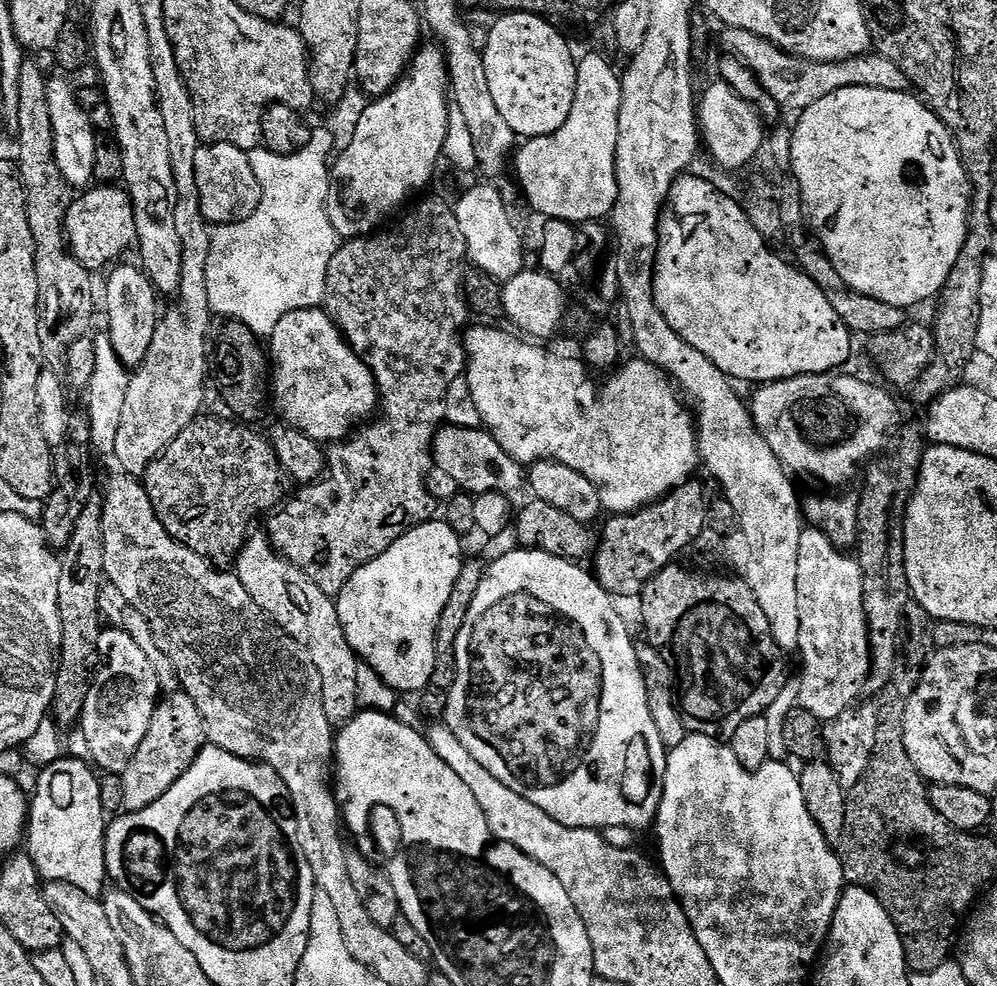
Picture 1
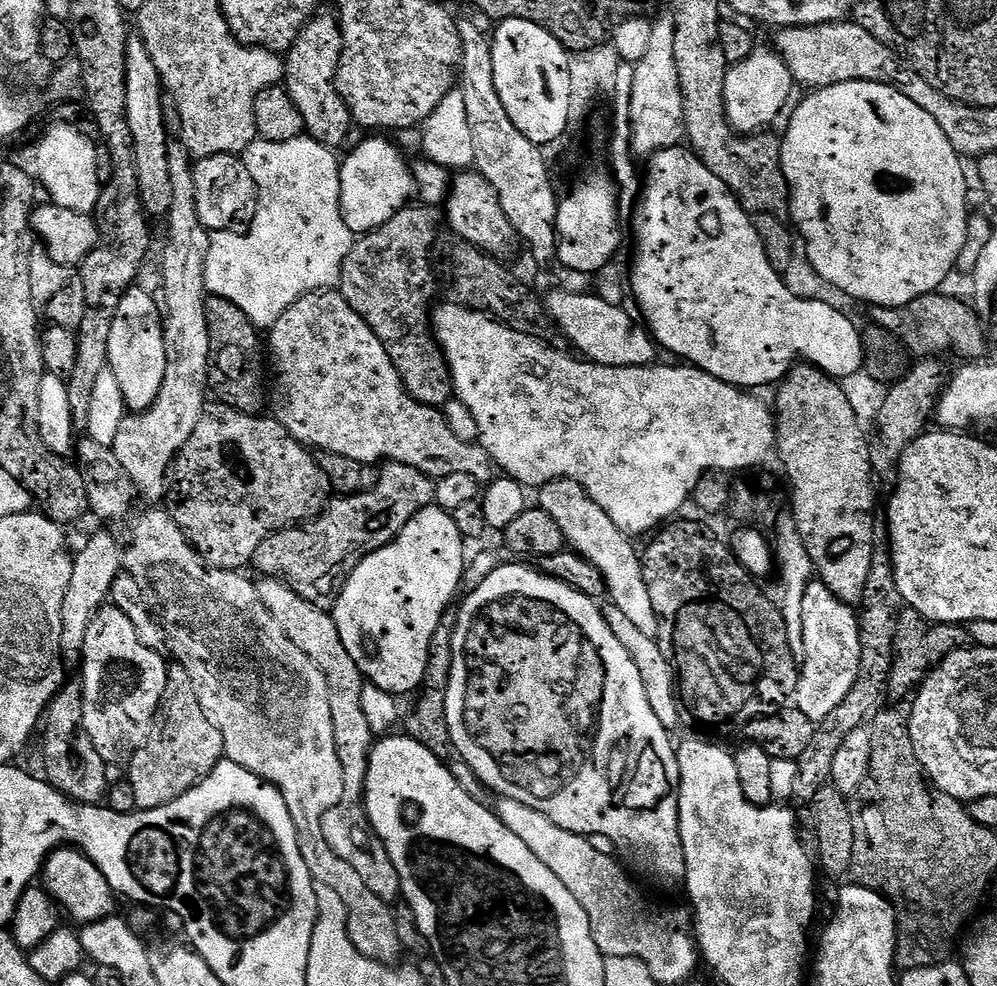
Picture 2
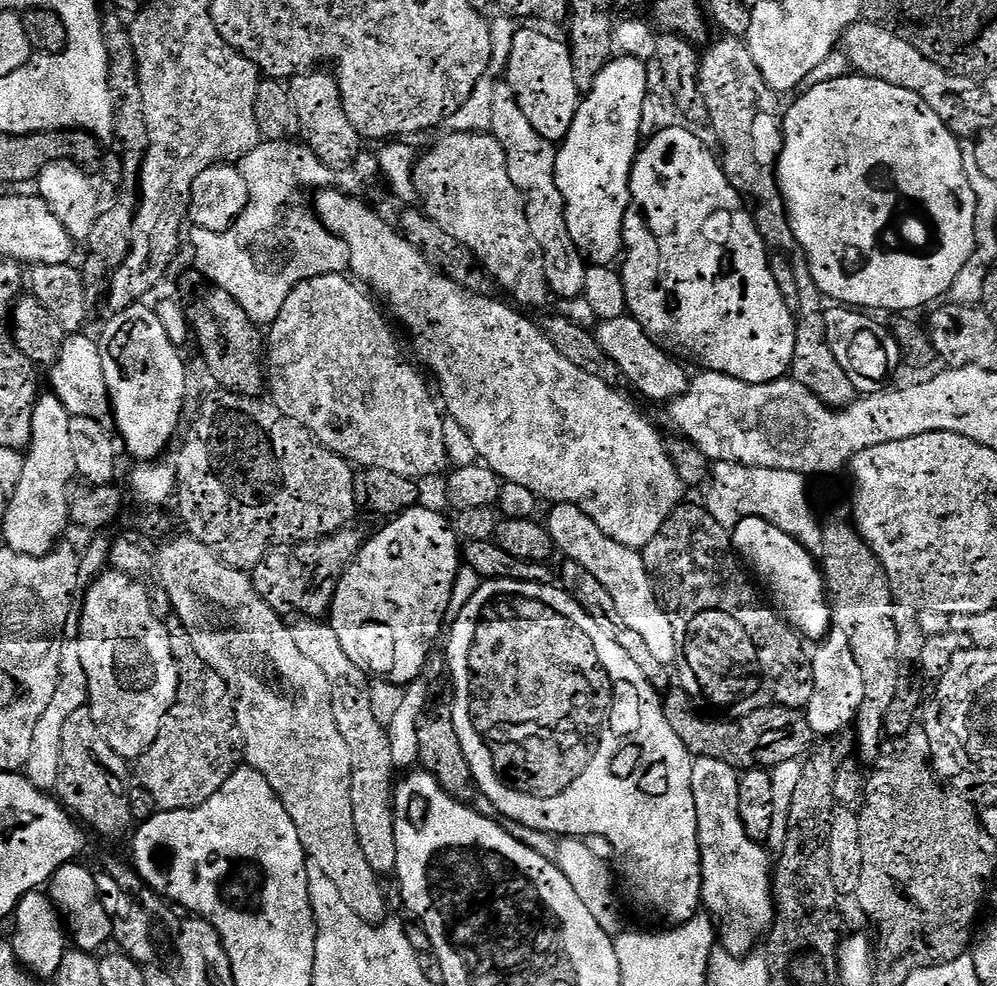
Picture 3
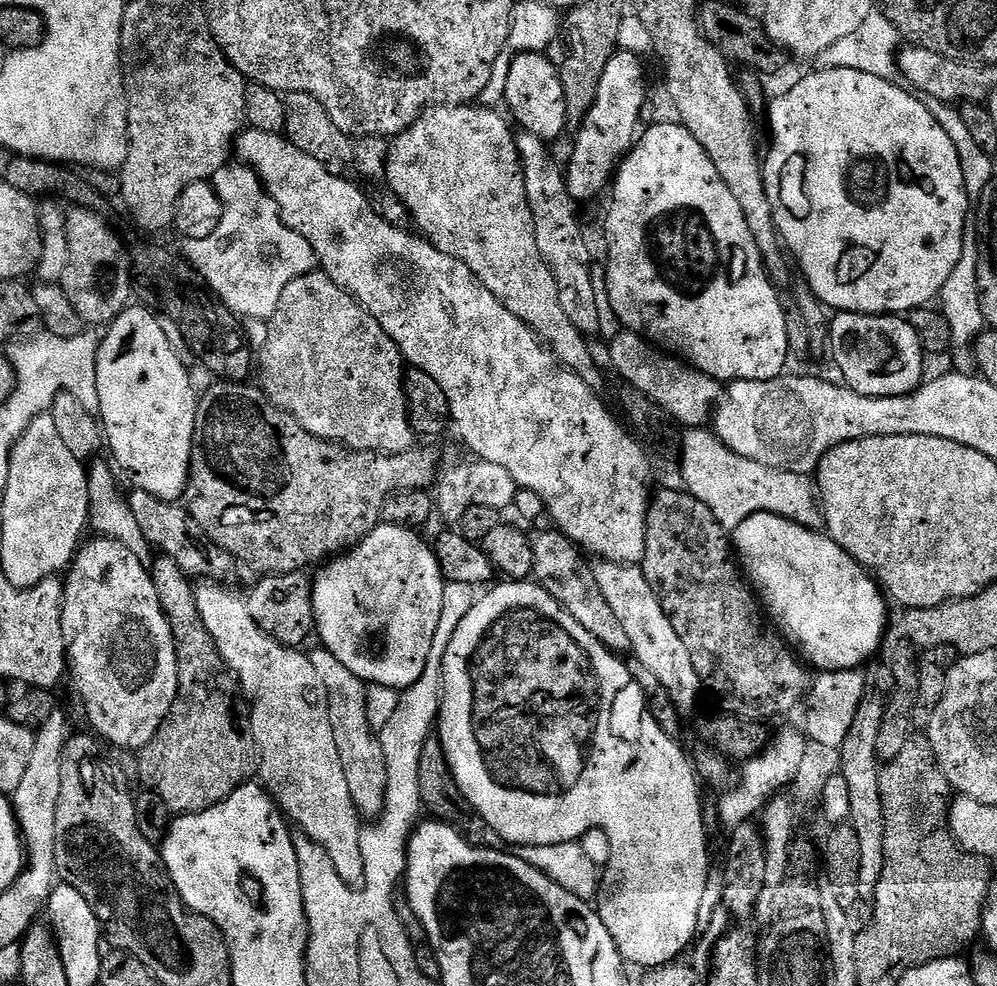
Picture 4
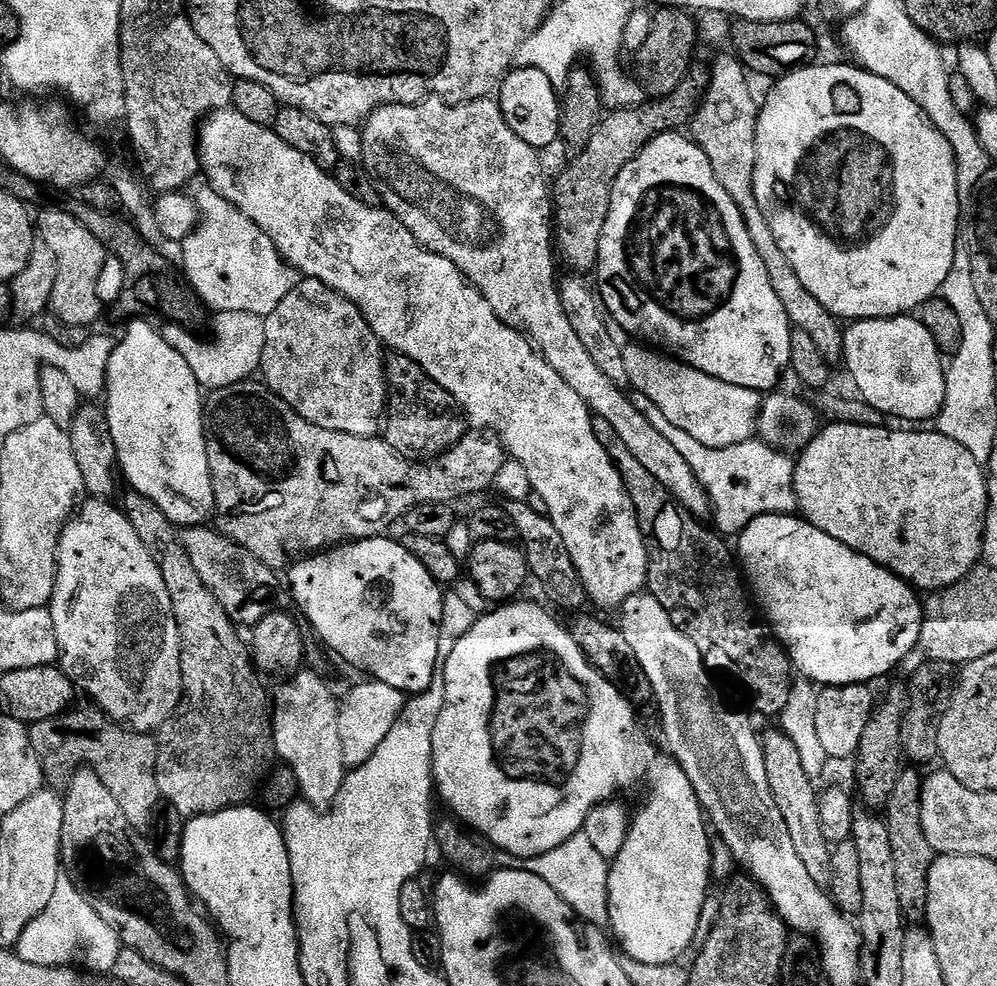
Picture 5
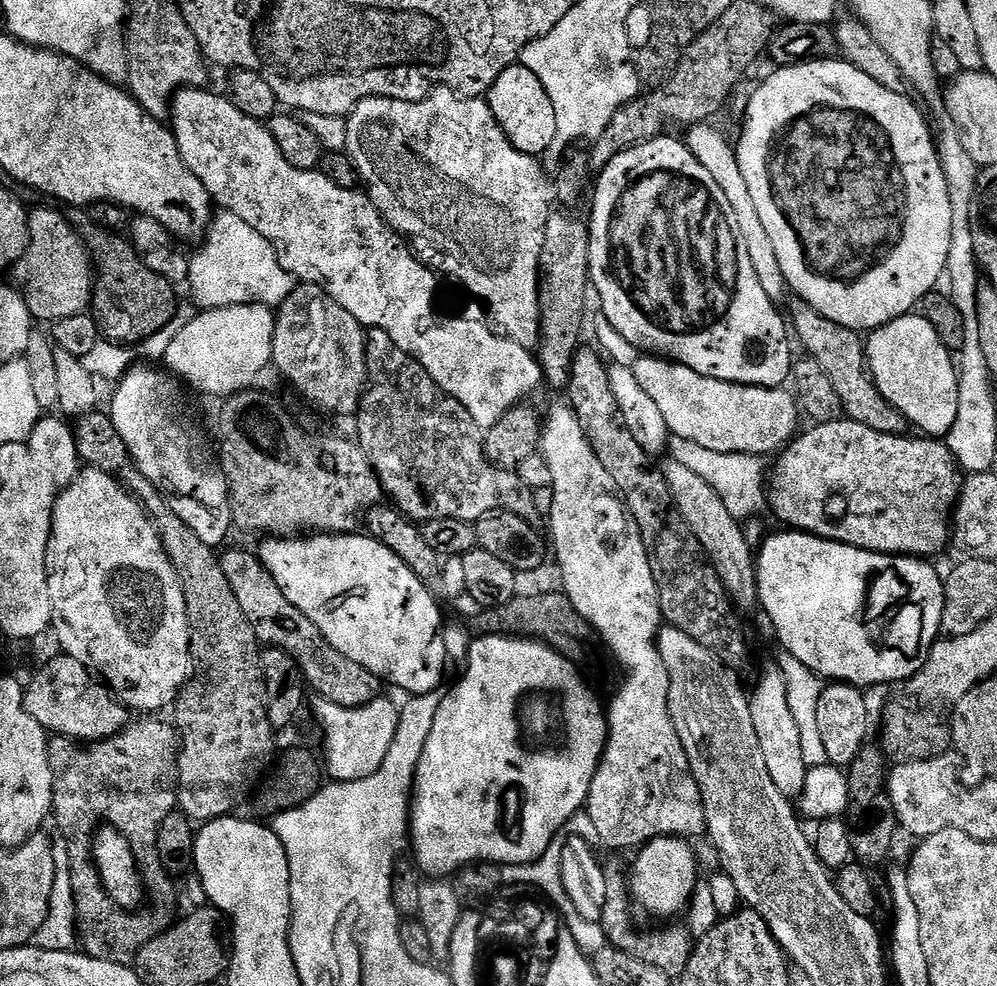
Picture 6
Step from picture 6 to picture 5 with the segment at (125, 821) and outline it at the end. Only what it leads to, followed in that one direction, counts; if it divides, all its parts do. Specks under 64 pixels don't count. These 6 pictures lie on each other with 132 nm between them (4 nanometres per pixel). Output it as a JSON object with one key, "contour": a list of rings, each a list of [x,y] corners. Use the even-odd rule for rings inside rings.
{"contour":[[[95,706],[73,707],[54,718],[27,725],[30,746],[42,766],[45,777],[63,785],[81,766],[91,768],[102,778],[106,790],[114,794],[126,822],[144,830],[152,823],[152,812],[162,797],[156,781],[156,740],[143,732],[134,732],[127,726],[110,722]]]}

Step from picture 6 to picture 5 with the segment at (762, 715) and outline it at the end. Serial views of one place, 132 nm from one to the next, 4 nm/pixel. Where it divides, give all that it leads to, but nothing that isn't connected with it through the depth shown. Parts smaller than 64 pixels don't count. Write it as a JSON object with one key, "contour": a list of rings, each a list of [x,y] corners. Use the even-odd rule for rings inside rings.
{"contour":[[[783,731],[763,733],[764,757],[766,758],[766,779],[770,781],[770,794],[774,794],[774,802],[778,806],[778,814],[782,814],[782,822],[786,824],[786,834],[790,834],[790,843],[798,853],[798,859],[806,866],[810,878],[821,886],[830,882],[830,858],[832,848],[822,834],[822,825],[818,819],[820,797],[815,788],[813,777],[802,766],[802,760],[794,742],[784,735]]]}

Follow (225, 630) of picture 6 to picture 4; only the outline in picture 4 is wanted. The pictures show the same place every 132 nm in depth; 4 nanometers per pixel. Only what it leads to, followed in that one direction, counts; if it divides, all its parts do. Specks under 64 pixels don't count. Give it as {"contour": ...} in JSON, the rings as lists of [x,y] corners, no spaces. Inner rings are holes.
{"contour":[[[163,554],[157,555],[150,565],[152,573],[152,581],[154,582],[154,590],[158,590],[158,602],[162,606],[162,610],[168,619],[168,625],[172,631],[172,637],[176,643],[176,657],[180,663],[180,689],[176,692],[174,702],[170,706],[170,714],[162,722],[162,726],[158,730],[158,734],[154,734],[154,738],[149,744],[139,749],[140,756],[140,780],[144,783],[143,787],[149,792],[153,792],[158,798],[162,798],[162,802],[166,802],[168,811],[181,816],[193,816],[195,812],[205,812],[214,806],[218,806],[230,794],[234,794],[234,790],[238,790],[242,785],[249,783],[253,779],[254,773],[258,768],[258,757],[256,755],[256,746],[252,743],[249,733],[244,732],[236,725],[236,716],[232,713],[232,688],[234,692],[234,677],[231,672],[224,666],[224,660],[220,657],[220,652],[216,649],[216,643],[210,638],[210,634],[206,630],[206,626],[202,622],[202,618],[198,614],[198,606],[196,605],[196,593],[194,591],[193,581],[184,573],[184,571],[173,562],[170,557]]]}

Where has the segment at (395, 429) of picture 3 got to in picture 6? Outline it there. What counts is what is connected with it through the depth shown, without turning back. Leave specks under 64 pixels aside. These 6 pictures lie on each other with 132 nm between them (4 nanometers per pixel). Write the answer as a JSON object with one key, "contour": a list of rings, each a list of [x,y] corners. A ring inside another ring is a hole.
{"contour":[[[301,283],[278,305],[276,325],[274,326],[273,356],[271,363],[286,379],[292,388],[312,408],[325,412],[328,416],[355,417],[360,411],[360,400],[364,397],[364,389],[368,386],[366,370],[366,346],[368,338],[363,324],[350,314],[350,310],[342,310],[334,298],[313,284]]]}

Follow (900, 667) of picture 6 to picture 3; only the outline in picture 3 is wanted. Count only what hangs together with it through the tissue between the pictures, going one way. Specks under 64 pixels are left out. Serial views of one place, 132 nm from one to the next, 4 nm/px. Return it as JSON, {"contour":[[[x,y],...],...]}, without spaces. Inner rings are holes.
{"contour":[[[761,517],[744,518],[731,529],[730,535],[733,549],[742,557],[743,563],[745,560],[756,571],[757,578],[764,583],[763,591],[766,596],[768,591],[767,599],[777,613],[805,641],[823,641],[826,636],[824,630],[830,626],[829,605],[826,603],[825,580],[813,556],[790,534]]]}

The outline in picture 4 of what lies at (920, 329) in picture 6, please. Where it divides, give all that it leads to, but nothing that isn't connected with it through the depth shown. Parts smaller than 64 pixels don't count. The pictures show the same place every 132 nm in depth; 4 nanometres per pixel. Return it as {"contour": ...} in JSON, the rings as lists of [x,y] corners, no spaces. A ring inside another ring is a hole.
{"contour":[[[859,312],[835,313],[829,321],[828,342],[829,338],[832,358],[843,376],[843,383],[863,396],[905,396],[920,387],[925,379],[924,347],[903,317]]]}

